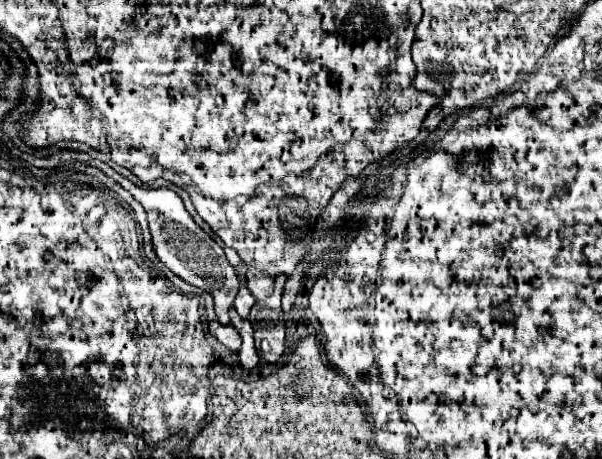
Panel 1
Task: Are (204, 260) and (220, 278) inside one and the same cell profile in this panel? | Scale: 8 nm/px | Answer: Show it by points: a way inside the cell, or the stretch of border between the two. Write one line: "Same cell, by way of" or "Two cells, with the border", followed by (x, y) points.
Same cell, by way of (209, 269)

